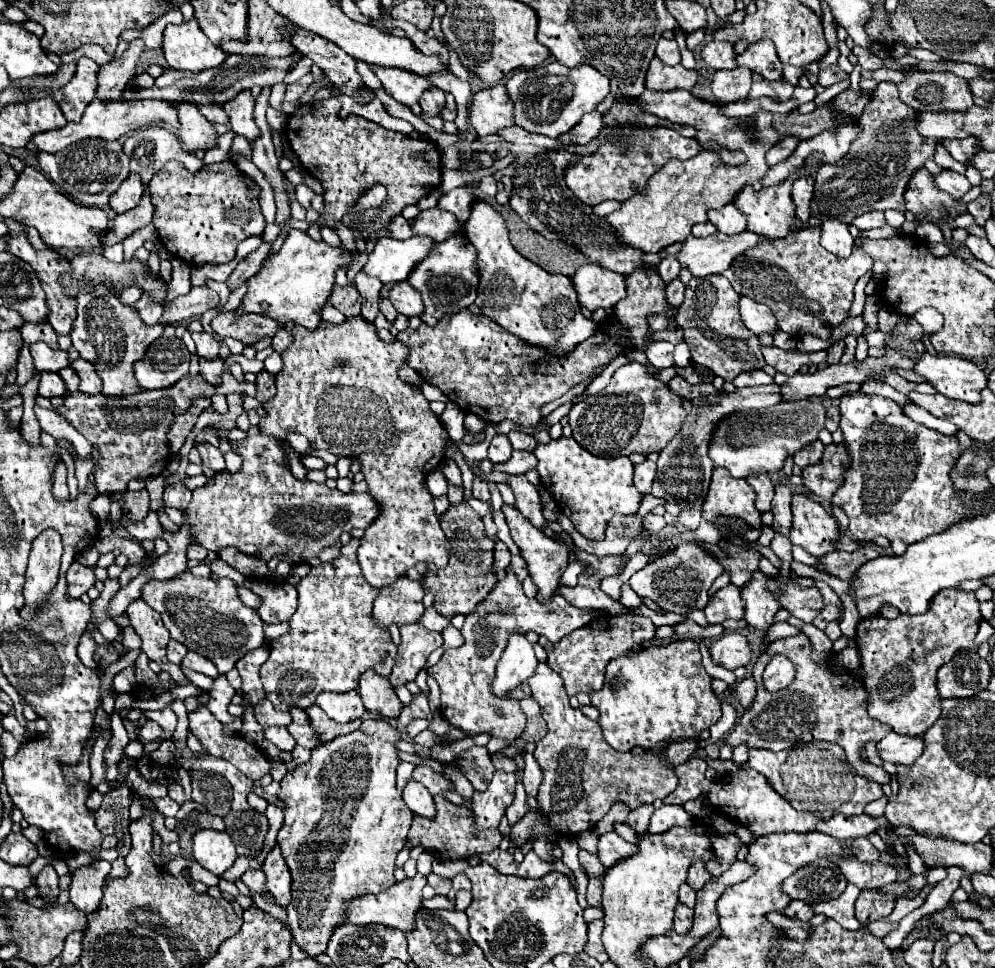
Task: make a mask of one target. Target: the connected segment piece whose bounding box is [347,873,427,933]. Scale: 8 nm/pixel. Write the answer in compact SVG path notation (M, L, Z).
M417 873L415 879L405 879L403 883L395 883L393 887L389 887L389 891L383 891L379 895L363 895L363 899L355 899L355 903L351 903L351 915L347 915L347 921L361 923L361 925L383 923L385 927L393 927L403 933L409 933L415 929L417 911L423 909L421 889L425 887L425 883L427 883L427 877Z

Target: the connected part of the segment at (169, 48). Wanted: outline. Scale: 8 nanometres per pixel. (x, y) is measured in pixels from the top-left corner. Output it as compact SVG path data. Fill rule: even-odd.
M195 19L181 25L167 25L163 33L163 53L171 69L191 73L215 69L229 57L199 31Z

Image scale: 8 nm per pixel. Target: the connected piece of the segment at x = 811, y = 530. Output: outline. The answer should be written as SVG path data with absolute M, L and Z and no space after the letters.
M793 495L793 527L791 543L803 547L807 553L819 557L829 551L835 551L835 545L841 539L839 525L825 507L811 501L807 495Z

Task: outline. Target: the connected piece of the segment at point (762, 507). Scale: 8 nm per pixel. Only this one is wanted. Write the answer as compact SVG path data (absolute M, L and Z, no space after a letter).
M759 475L759 479L747 479L747 483L757 493L757 499L755 499L757 511L761 511L761 513L771 511L771 501L773 501L773 493L775 493L771 479L767 475Z

